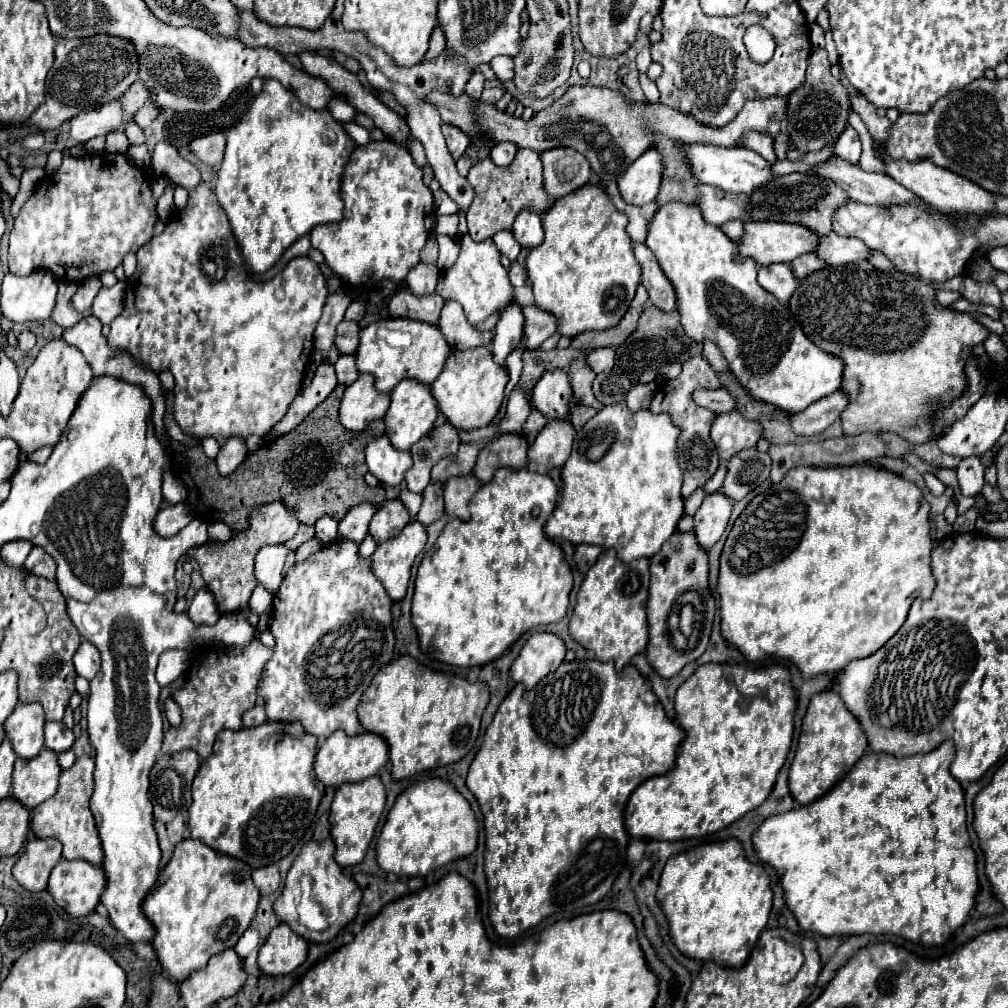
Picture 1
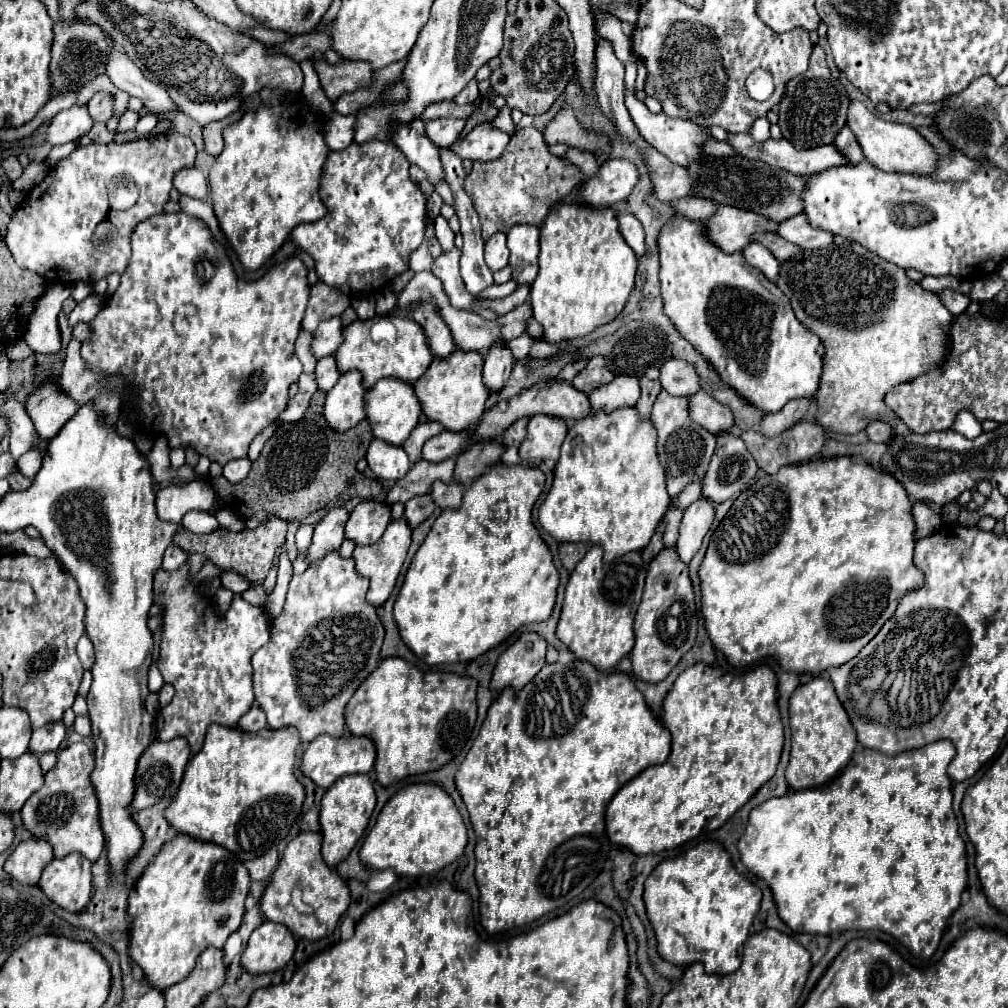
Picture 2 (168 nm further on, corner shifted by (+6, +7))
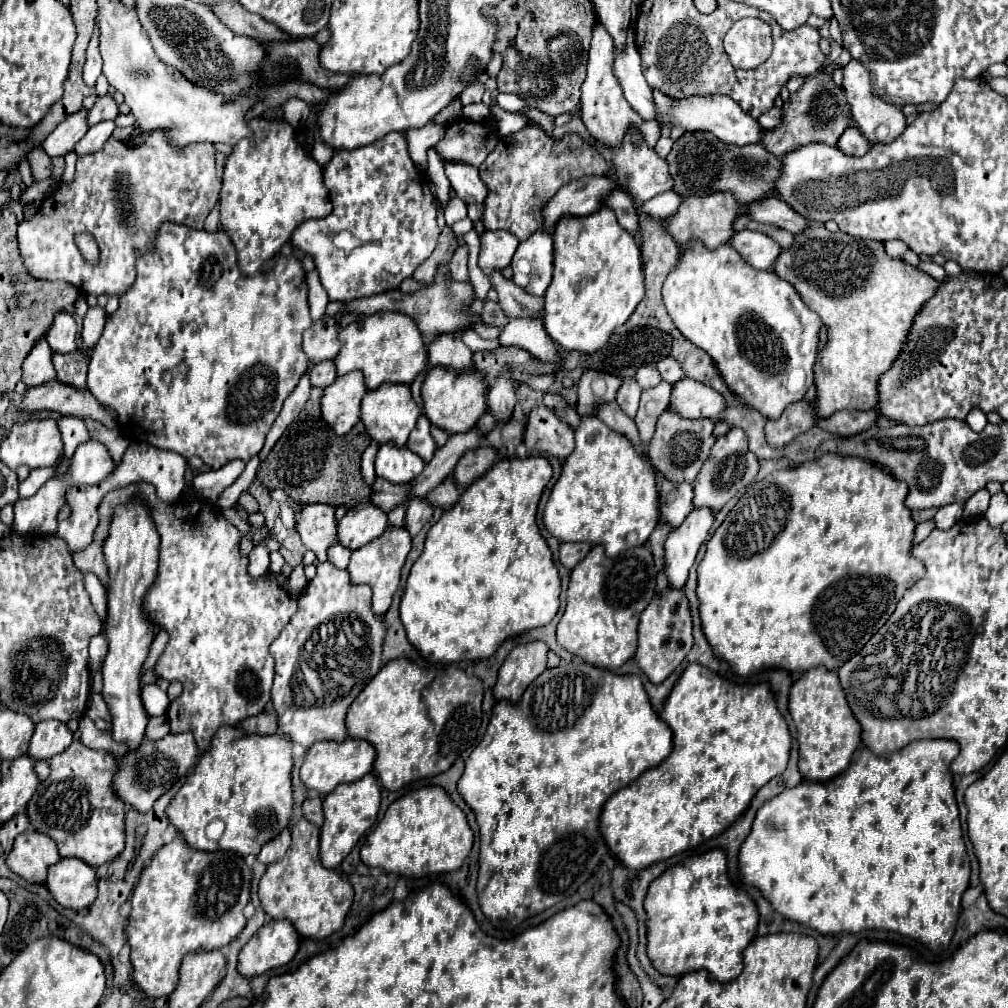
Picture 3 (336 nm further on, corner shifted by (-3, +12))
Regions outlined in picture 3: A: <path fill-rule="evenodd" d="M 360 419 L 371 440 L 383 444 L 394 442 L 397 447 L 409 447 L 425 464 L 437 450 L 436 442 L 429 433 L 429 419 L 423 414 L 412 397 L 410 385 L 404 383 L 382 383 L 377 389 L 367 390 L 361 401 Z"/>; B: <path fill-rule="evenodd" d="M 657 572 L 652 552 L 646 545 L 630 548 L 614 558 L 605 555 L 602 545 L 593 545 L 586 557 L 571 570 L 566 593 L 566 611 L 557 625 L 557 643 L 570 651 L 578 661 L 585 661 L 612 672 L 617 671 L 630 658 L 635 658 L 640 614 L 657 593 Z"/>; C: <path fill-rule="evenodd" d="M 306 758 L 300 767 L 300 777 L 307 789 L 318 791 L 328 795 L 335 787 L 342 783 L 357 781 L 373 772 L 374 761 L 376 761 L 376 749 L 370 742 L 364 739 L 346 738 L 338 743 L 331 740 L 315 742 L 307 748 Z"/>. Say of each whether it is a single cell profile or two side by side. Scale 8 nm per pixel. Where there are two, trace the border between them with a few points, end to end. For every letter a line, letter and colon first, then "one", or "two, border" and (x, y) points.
A: two, border (422, 414), (417, 418), (409, 432), (405, 446)
B: one
C: one

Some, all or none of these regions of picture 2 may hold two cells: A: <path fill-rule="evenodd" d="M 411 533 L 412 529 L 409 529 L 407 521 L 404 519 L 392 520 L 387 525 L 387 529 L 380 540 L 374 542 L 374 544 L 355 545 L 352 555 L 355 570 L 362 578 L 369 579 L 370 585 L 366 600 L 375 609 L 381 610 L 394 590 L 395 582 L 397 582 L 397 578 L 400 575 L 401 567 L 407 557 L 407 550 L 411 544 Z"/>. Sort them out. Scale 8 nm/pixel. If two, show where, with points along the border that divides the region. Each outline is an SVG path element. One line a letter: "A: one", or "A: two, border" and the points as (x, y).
A: one

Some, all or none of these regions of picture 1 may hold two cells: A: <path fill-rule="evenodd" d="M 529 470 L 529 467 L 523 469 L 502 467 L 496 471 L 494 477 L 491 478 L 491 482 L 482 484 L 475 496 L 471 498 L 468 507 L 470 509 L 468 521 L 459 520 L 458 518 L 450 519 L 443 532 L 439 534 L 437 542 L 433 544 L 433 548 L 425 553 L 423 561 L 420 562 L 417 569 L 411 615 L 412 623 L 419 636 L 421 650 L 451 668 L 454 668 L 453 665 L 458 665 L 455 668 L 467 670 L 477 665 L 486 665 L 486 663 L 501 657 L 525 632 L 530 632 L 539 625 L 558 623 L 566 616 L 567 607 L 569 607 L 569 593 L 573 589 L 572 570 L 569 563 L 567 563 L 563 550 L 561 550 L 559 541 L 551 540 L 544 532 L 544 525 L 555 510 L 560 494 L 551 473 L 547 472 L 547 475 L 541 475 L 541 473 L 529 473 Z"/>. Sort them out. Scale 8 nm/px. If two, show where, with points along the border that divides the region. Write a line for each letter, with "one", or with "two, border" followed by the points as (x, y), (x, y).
A: one

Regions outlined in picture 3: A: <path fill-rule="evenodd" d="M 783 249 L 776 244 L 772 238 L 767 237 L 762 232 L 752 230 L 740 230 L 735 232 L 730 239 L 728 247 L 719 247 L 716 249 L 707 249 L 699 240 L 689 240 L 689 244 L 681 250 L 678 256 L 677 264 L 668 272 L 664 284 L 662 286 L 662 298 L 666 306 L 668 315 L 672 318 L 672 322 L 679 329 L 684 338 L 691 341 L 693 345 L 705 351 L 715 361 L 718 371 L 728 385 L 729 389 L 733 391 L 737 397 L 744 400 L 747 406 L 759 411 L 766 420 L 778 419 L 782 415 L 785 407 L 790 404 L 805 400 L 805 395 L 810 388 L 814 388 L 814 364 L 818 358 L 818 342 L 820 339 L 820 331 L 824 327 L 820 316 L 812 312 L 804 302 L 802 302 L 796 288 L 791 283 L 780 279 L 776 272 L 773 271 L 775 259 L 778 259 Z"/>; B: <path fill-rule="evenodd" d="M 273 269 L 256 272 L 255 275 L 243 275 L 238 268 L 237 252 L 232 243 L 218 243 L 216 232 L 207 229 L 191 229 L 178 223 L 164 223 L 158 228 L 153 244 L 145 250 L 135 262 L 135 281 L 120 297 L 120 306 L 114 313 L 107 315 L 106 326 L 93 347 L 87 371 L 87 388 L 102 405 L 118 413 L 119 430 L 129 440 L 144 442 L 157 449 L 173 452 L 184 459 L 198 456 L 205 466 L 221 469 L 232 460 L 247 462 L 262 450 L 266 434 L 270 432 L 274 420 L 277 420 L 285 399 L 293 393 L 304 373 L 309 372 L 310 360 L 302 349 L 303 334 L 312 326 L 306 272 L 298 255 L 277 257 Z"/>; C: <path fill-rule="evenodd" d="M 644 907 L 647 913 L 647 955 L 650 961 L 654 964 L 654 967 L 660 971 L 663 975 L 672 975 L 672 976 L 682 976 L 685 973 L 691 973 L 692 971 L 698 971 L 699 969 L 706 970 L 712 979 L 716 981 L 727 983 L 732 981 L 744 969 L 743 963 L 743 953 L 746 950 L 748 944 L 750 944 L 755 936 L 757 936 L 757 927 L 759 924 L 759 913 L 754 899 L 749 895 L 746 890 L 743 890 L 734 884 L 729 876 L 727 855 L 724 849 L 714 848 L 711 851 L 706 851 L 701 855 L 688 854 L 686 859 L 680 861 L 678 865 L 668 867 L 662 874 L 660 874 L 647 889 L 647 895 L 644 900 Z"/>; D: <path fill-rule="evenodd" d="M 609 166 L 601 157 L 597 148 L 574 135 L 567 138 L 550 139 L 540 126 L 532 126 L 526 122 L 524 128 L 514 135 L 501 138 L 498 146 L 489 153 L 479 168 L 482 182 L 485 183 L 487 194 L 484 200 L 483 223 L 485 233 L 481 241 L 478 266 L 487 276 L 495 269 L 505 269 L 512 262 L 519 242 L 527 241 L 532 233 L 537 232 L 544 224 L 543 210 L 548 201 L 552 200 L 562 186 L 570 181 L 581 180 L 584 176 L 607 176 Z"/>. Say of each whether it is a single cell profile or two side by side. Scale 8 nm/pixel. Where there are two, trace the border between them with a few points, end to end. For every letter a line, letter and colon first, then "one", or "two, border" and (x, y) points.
A: two, border (728, 246), (730, 245), (747, 263), (755, 268), (772, 270)
B: one
C: one
D: two, border (486, 231), (502, 229), (511, 232), (518, 242)

